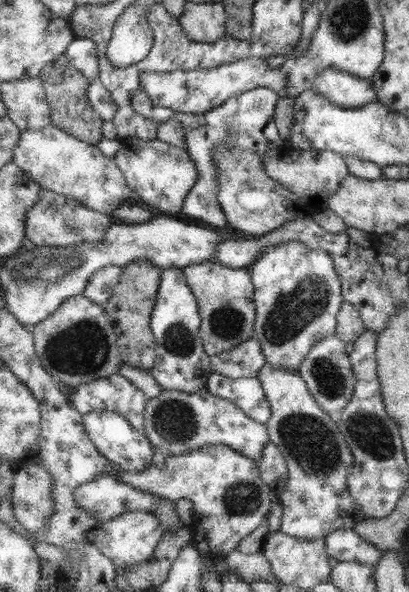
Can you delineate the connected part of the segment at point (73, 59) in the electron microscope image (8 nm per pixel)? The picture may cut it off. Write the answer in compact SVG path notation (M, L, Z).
M76 37L76 40L68 47L67 56L70 64L88 77L91 82L100 77L100 61L95 41Z

